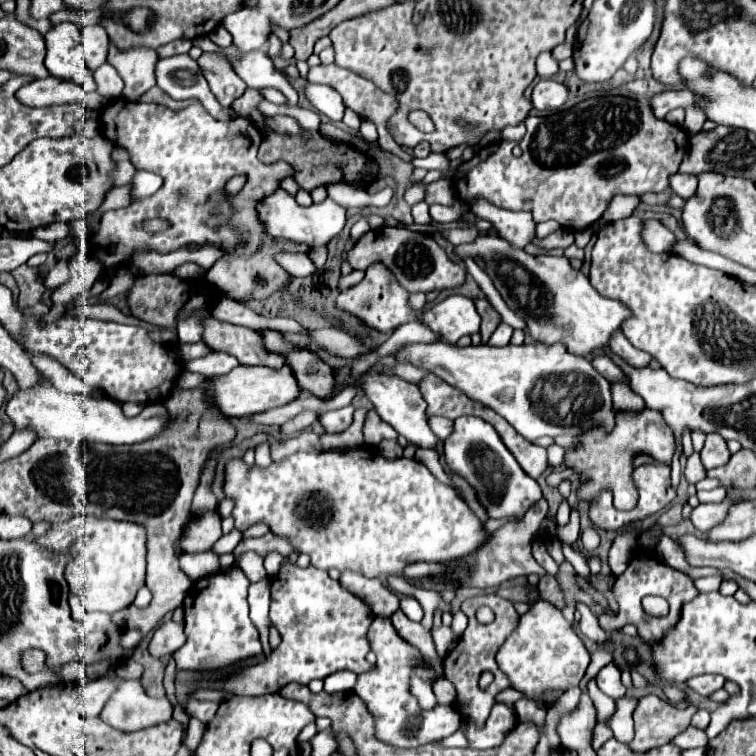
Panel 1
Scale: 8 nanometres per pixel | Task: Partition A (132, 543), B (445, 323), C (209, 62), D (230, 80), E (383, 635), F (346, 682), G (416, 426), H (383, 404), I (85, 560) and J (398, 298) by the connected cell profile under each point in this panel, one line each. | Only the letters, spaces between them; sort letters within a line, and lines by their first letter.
A I
B
C D
E
F
G H
J

